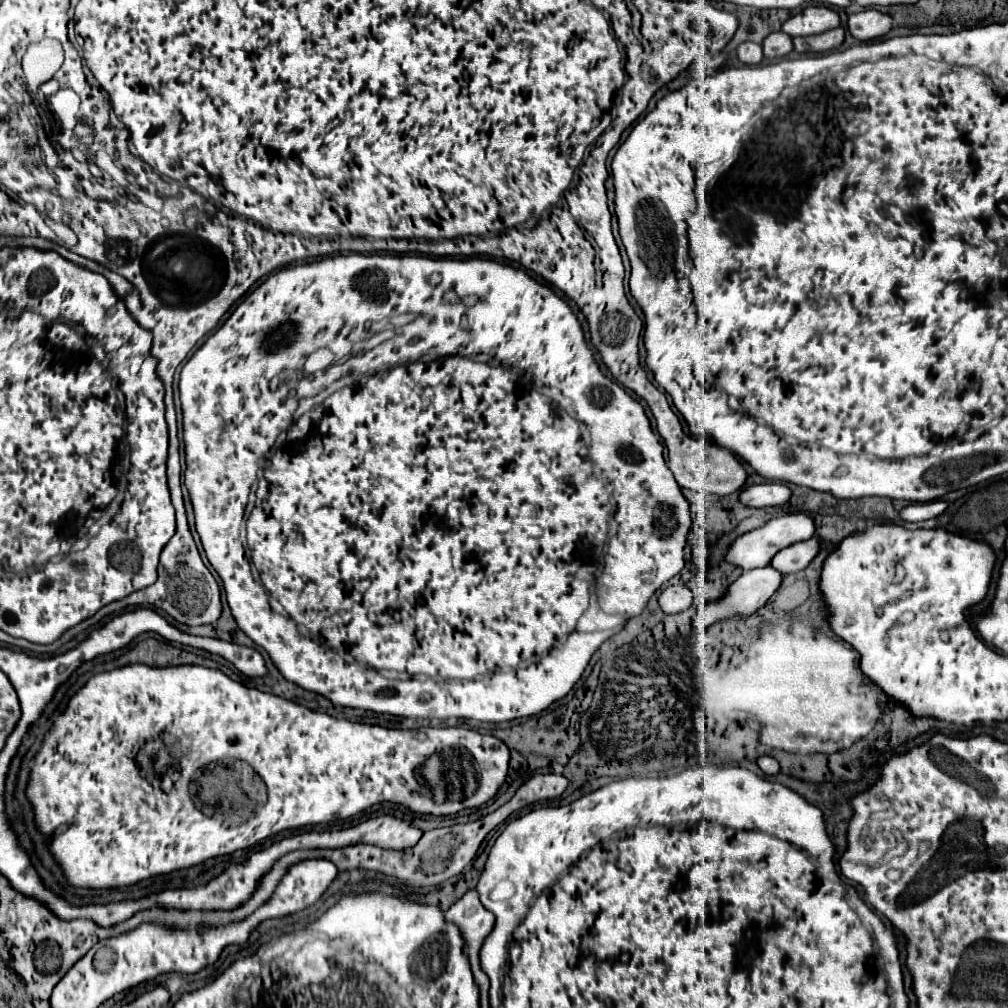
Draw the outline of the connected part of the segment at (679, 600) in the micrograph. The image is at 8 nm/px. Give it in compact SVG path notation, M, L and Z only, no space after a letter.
M676 584L676 586L668 586L662 594L660 594L660 608L664 614L672 614L672 612L684 612L694 604L694 592L686 586L686 584Z

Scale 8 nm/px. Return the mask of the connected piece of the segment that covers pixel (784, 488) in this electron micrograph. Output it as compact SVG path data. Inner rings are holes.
M766 482L758 486L748 486L740 492L740 502L750 508L766 508L766 506L782 506L790 502L792 490L784 482Z

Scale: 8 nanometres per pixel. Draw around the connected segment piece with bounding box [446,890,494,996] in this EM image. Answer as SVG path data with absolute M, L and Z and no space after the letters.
M468 890L446 912L446 920L460 926L460 930L466 938L466 954L470 956L472 974L480 986L480 996L488 994L490 980L488 980L488 976L484 976L484 970L480 968L480 948L484 944L484 938L492 932L494 914L482 906L476 890Z

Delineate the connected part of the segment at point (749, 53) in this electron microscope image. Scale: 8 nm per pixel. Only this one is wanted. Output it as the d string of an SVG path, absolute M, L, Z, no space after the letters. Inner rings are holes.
M744 42L738 46L738 60L742 64L748 64L748 66L758 66L762 62L764 54L762 54L762 46L760 44L754 44L754 42Z

